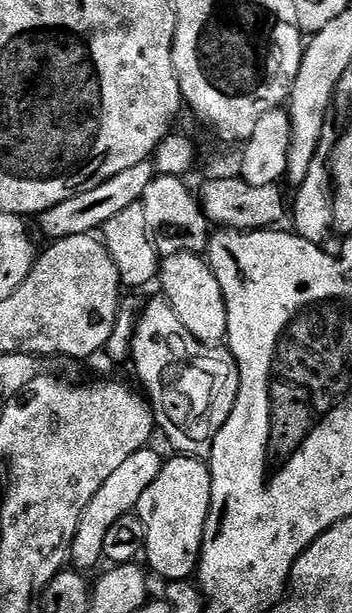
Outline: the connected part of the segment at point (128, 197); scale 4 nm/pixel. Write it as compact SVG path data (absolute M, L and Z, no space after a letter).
M150 162L133 165L133 169L125 169L125 173L117 173L117 177L109 177L109 181L97 185L97 189L77 193L77 197L69 197L69 201L61 201L61 205L53 205L53 209L42 212L37 219L39 227L51 241L98 232L117 213L124 212L129 205L140 202L145 189L149 189L149 181L153 181L156 174Z

